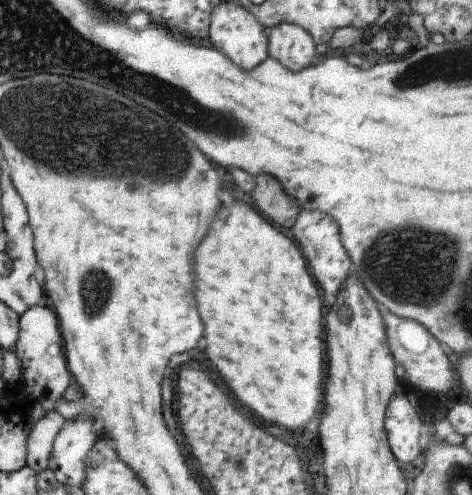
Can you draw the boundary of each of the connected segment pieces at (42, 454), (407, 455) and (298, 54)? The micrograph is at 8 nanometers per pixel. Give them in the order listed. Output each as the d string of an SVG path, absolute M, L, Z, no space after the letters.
M55 410L48 411L38 422L34 422L30 434L27 435L27 467L37 474L49 468L53 443L64 420Z
M412 393L394 395L386 408L384 428L388 432L390 449L402 466L412 464L422 453L422 426L421 410L417 407Z
M278 24L268 31L268 57L276 58L288 70L300 72L322 59L316 54L314 38L296 24Z

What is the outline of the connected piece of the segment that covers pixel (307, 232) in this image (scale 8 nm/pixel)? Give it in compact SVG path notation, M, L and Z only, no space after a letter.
M302 209L290 232L294 235L295 243L310 265L310 270L314 273L313 278L317 281L317 286L320 286L319 289L324 292L324 296L330 294L330 296L337 297L352 268L350 256L342 245L338 222L330 214L325 214L320 210Z

